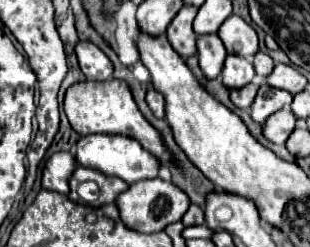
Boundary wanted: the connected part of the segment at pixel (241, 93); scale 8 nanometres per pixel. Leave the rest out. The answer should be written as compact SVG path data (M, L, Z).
M253 82L247 84L247 86L243 86L243 88L239 88L239 90L231 90L231 102L237 108L241 108L241 110L251 108L251 104L253 104L253 100L257 96L257 90L259 90L259 86L253 84Z

